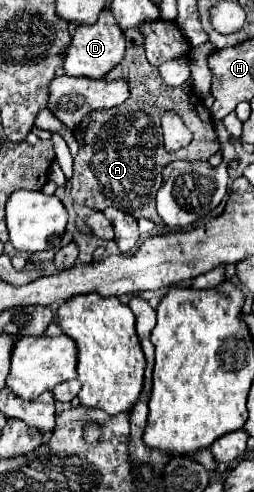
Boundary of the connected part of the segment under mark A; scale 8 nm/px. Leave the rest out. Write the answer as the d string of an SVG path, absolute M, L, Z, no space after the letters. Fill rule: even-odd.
M131 28L125 32L125 38L125 58L105 78L125 78L131 94L117 108L87 114L87 118L83 118L83 122L73 130L81 148L75 156L71 196L77 204L85 204L95 210L105 210L111 206L131 214L133 218L149 218L157 226L163 226L155 210L155 194L161 186L161 170L173 160L209 160L209 156L213 156L221 144L217 140L211 114L201 112L201 102L189 90L189 86L167 86L161 80L159 70L147 62L143 34L137 28ZM165 110L175 110L193 132L191 144L173 153L163 148L159 120Z

